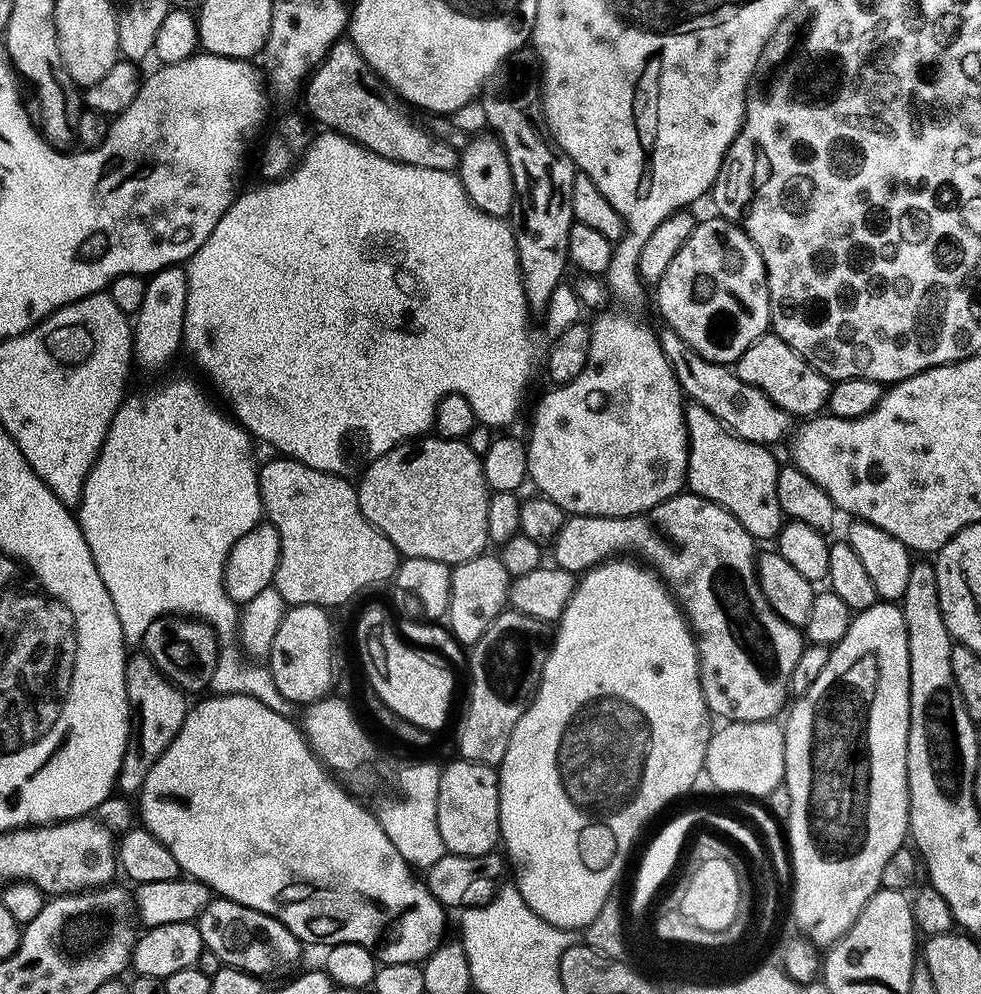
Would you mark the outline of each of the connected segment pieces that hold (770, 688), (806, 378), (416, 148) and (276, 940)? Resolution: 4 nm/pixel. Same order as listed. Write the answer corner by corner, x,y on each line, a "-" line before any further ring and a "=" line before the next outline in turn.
688,490
679,496
671,496
666,502
662,502
658,506
654,506
639,516
573,516
569,515
563,526
558,530
556,537
550,544
555,567
566,570
573,574
583,574
589,568
594,568
598,564
604,563
606,560
619,557
621,554
631,554
633,557
639,558
647,567
651,568
665,585
670,589
676,598
677,604
680,605
681,612
688,622
688,627
692,629
692,634
696,638
696,657
700,659
700,685
702,686
702,694
704,701
708,707
709,713
713,717
721,716
721,721
731,722
741,720
742,722
758,722
759,720
771,720
779,717
785,707
784,699
790,696
789,684
791,675
794,672
794,666
798,663
798,658
802,654
806,643
805,637
802,635
801,629
794,624
788,624
782,617
777,614
770,606
770,602
766,598
766,594
760,589
760,580
756,576
756,558
758,555
758,544
754,537
744,529
742,522
738,522
738,518
734,518
734,514
730,514
722,506
718,506
714,502
710,502
706,498
697,496
695,492
=
775,334
759,336
736,359
734,371
738,378
742,378
742,382
748,382
750,386
762,390
762,394
766,394
770,402
786,410
793,418
811,418
823,413
833,385
833,381
827,380
822,373
814,370
814,366
807,364
797,352
790,350
790,346
786,346
786,342
782,342
782,338
778,338
=
348,38
341,40
328,51
327,58
306,81
308,108
312,111
313,118
324,124
320,126
349,136
356,144
399,164
422,166
426,170
456,172
457,148
447,144
425,125
424,129
407,112
409,109
405,101
395,94
387,96
383,90
385,91
374,79
372,67
364,61
362,54
=
224,897
211,899
197,917
196,925
202,934
205,949
214,952
224,966
259,978
273,971
286,971
299,960
304,950
297,936
272,915
262,914

